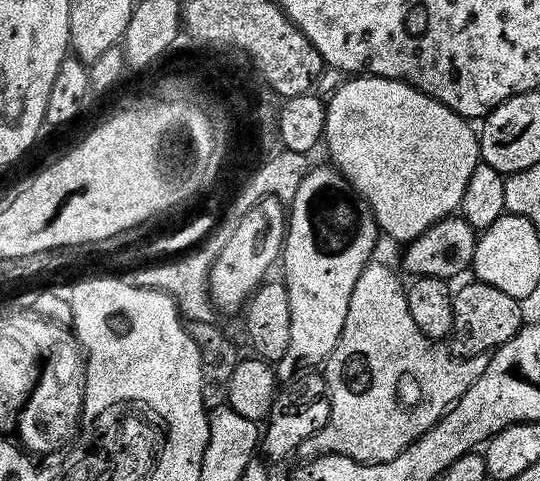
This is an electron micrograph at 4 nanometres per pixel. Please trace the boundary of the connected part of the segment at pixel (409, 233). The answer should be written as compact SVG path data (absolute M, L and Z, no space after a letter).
M352 77L344 83L332 95L332 100L327 100L326 125L324 129L323 146L328 146L328 155L331 166L335 167L368 205L369 211L376 218L376 225L385 236L389 235L396 243L407 245L413 243L422 233L426 233L435 223L443 219L455 216L462 205L462 197L466 193L466 185L470 185L470 177L474 177L474 169L480 166L480 136L477 128L469 120L464 119L458 113L454 113L446 105L442 105L436 99L431 99L426 93L422 93L416 87L408 83L402 83L398 79L378 79L375 77Z

